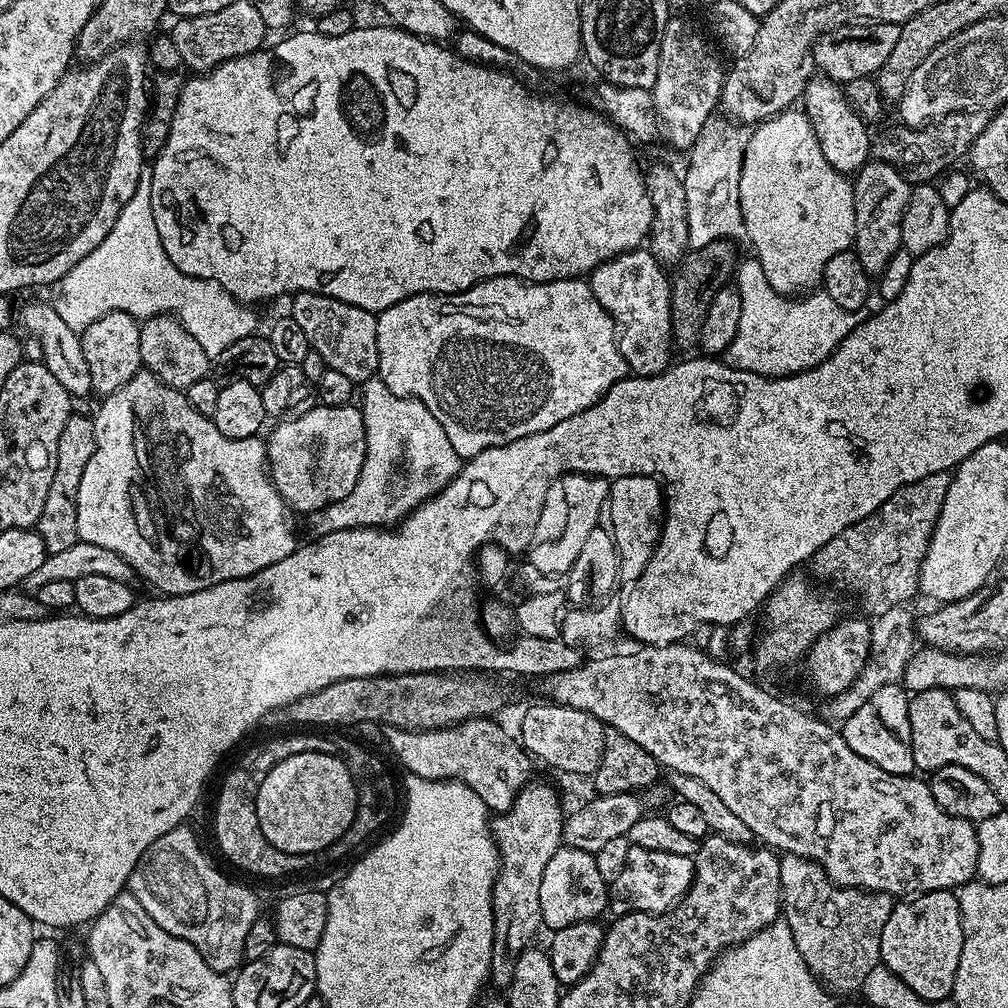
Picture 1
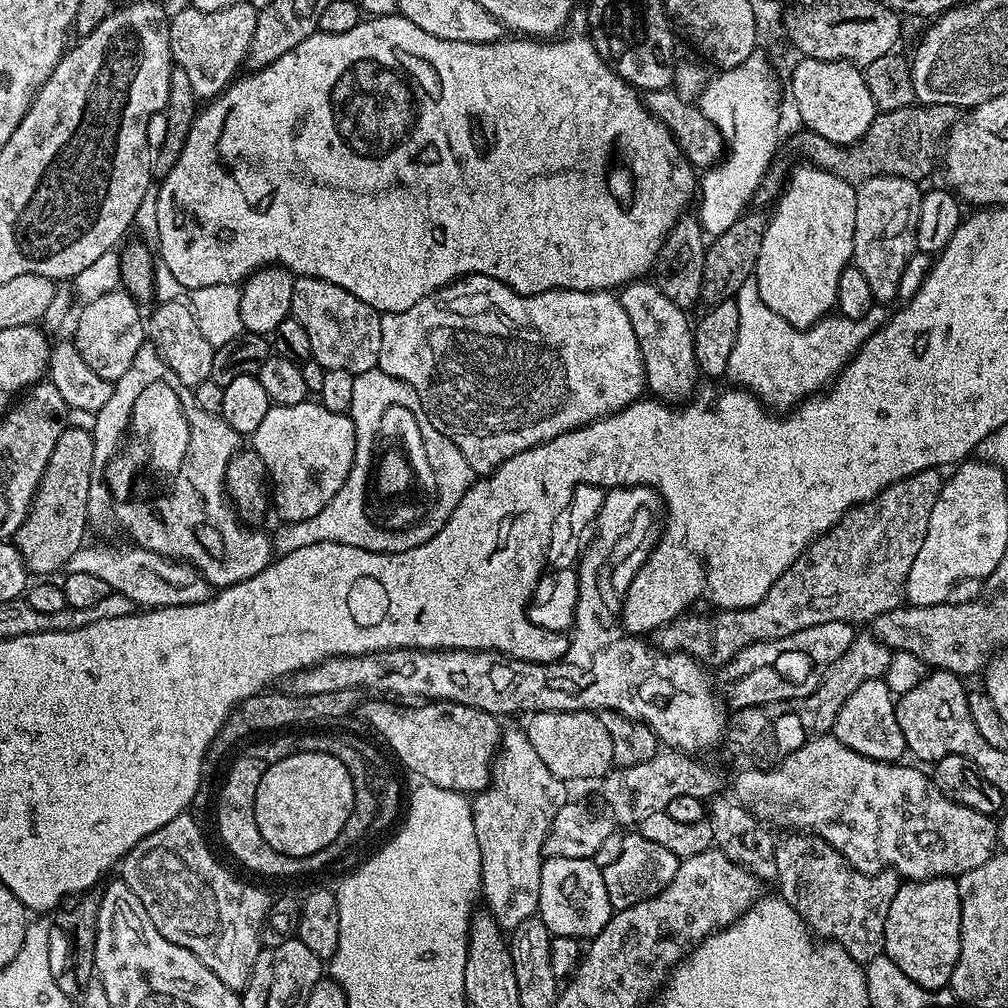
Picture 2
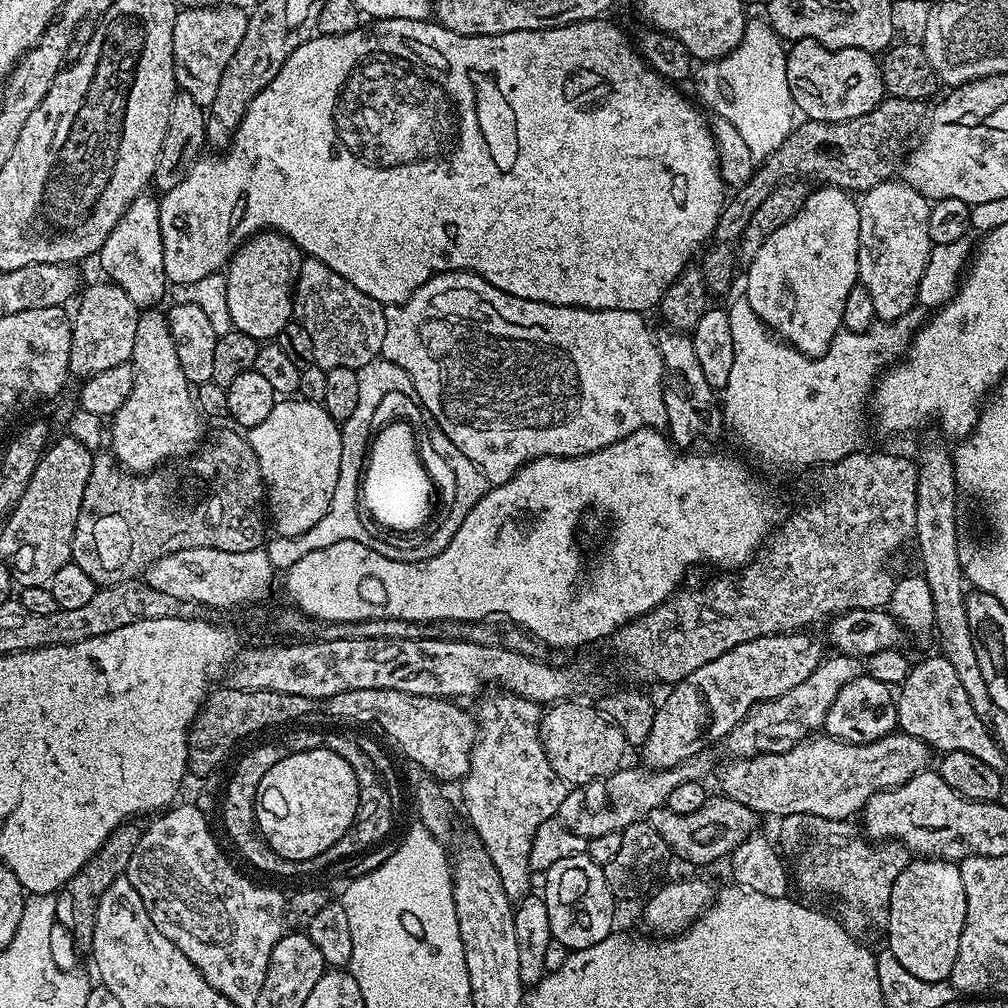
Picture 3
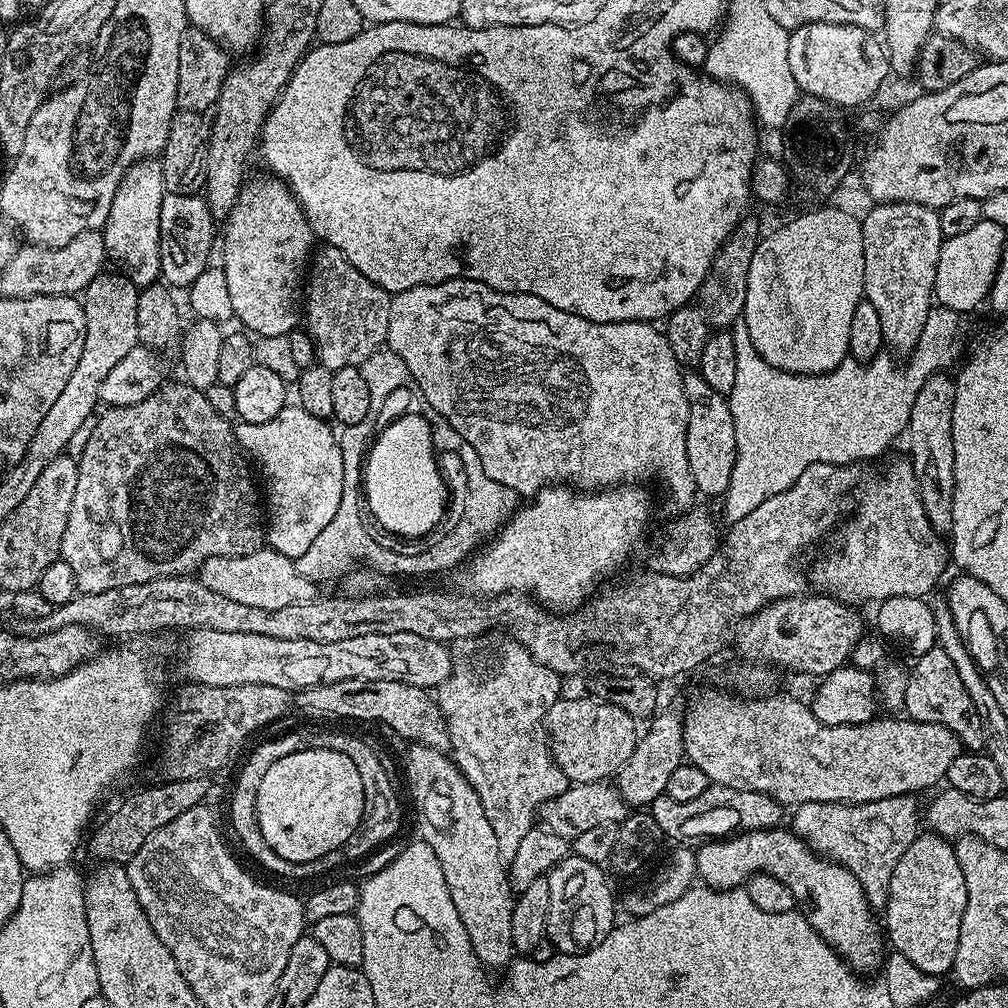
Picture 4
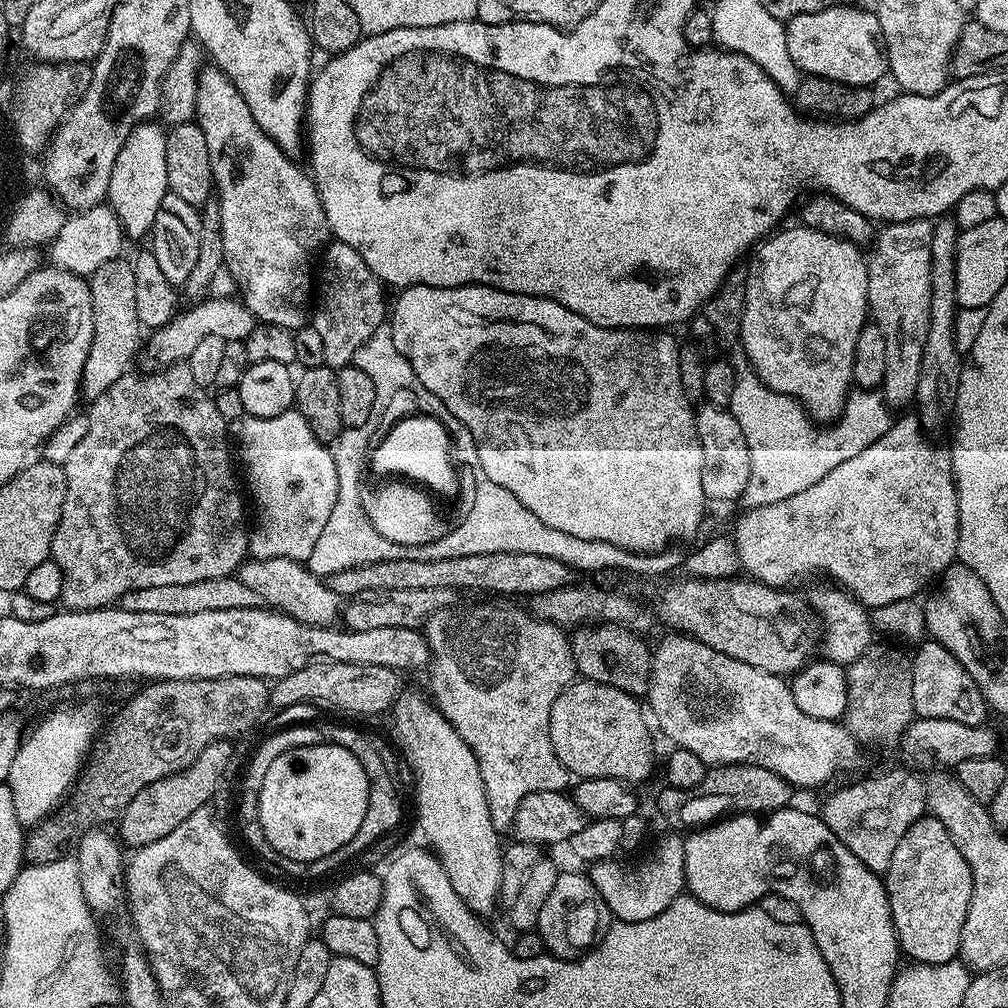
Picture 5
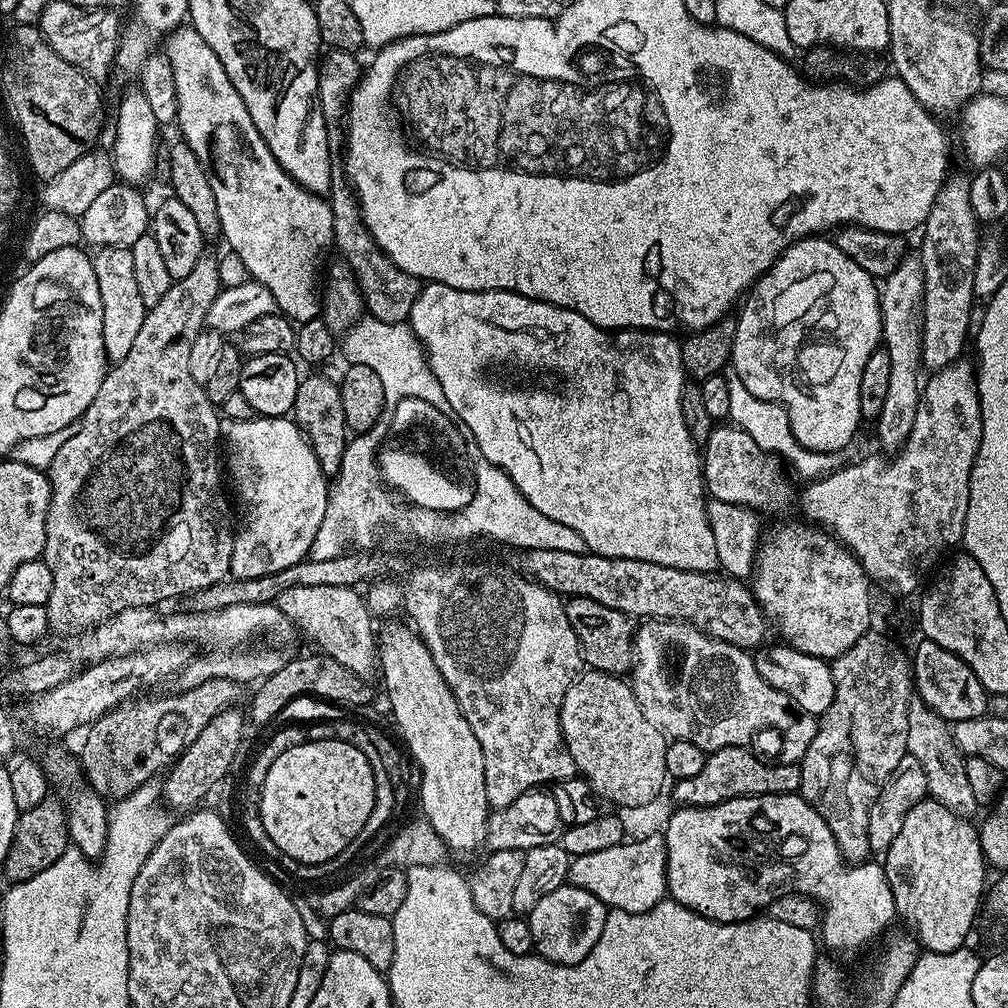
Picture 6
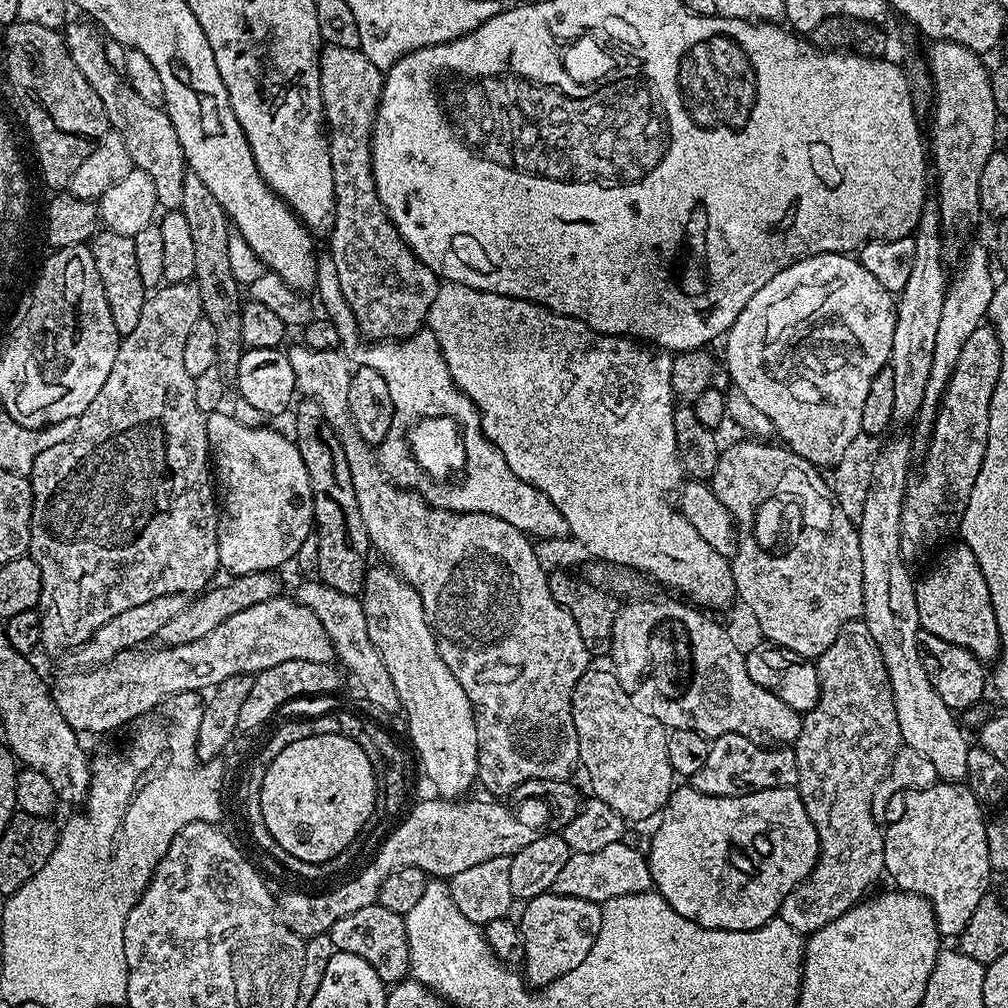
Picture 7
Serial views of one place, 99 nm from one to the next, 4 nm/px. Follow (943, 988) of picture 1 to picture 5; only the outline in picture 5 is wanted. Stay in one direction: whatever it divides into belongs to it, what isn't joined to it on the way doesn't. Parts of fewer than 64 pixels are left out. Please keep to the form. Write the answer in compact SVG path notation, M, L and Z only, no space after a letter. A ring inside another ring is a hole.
M931 814L921 816L906 834L902 834L902 842L894 849L894 858L890 858L882 879L888 891L901 953L918 964L941 964L957 959L962 926L970 906L972 875L946 826Z

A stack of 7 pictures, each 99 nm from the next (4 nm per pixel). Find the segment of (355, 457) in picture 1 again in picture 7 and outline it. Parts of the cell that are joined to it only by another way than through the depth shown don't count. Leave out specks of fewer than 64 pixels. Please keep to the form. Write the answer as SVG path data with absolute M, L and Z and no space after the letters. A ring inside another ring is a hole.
M227 411L207 413L206 438L210 463L214 469L214 484L218 489L219 522L218 558L220 566L229 577L245 576L255 572L276 572L284 563L295 561L302 542L314 532L312 518L312 491L306 462L298 454L295 443L271 426L251 428L242 426Z

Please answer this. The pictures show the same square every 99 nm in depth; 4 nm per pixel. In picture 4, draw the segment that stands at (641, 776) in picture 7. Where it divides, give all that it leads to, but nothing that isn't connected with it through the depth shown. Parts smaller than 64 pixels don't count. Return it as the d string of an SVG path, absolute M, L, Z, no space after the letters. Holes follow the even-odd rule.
M572 696L569 700L556 700L546 714L544 727L548 729L548 746L552 749L552 756L562 774L566 774L572 784L595 784L615 777L634 754L638 739L638 722L635 718L626 714L626 710L622 710L617 704L609 704L604 698L591 700L588 696Z

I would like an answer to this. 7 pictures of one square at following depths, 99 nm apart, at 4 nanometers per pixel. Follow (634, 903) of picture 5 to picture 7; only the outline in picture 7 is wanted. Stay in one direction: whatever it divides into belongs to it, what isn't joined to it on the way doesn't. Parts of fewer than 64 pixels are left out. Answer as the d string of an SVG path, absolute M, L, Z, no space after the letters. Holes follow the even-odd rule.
M628 842L594 850L594 854L571 853L558 873L554 891L570 898L586 898L597 902L611 902L615 896L644 894L652 888L652 875L648 869L648 858L643 851L631 848Z

